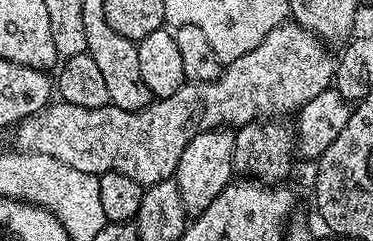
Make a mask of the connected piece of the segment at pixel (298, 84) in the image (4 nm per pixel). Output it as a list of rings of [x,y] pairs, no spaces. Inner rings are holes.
[[[282,23],[267,35],[267,39],[263,39],[263,43],[259,43],[259,47],[255,47],[255,51],[247,51],[247,55],[228,62],[218,81],[187,83],[179,87],[175,95],[154,100],[145,109],[123,111],[111,104],[99,109],[84,109],[62,99],[57,101],[58,105],[50,103],[40,113],[26,117],[16,126],[16,148],[27,153],[49,155],[51,159],[59,159],[59,163],[67,163],[67,167],[75,167],[75,171],[98,175],[122,173],[143,187],[167,181],[176,174],[179,155],[183,155],[187,143],[200,133],[209,129],[250,125],[252,121],[262,119],[281,119],[284,113],[296,114],[307,102],[315,99],[315,95],[330,88],[335,61],[332,56],[329,58],[325,48],[326,42],[310,29],[296,23]]]

